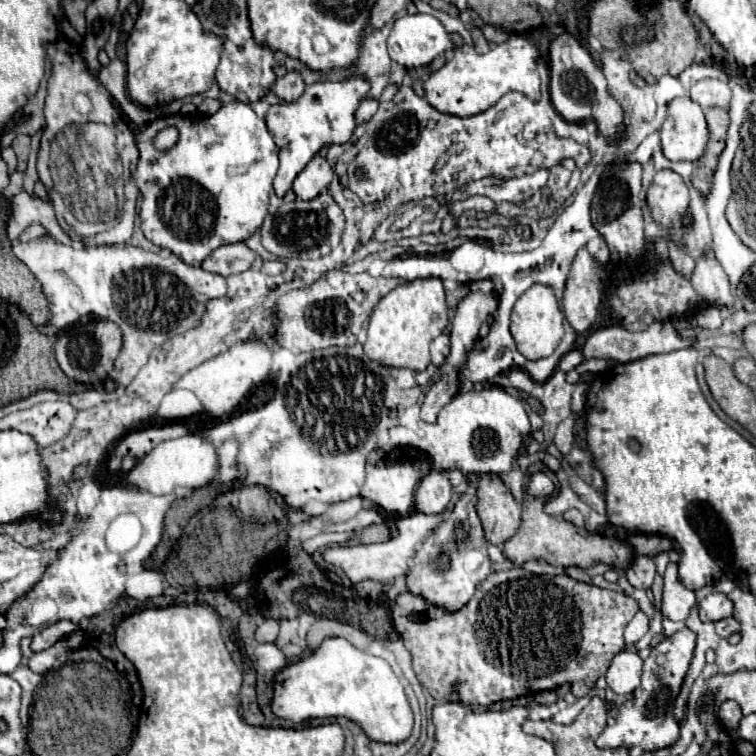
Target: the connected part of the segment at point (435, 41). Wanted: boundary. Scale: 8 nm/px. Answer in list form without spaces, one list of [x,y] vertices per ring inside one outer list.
[[[403,15],[387,39],[389,55],[403,67],[429,65],[439,53],[453,51],[453,43],[445,27],[433,15]]]

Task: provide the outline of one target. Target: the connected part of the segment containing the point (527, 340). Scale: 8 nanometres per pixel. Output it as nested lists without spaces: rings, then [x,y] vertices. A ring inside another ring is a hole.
[[[533,285],[515,303],[511,313],[511,331],[517,349],[527,359],[549,357],[549,349],[555,349],[563,337],[563,313],[557,307],[557,299],[549,287]]]

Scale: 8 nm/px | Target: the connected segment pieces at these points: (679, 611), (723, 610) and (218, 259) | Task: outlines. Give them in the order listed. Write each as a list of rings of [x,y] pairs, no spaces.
[[[669,563],[665,571],[665,591],[661,615],[671,621],[683,621],[683,611],[689,611],[695,605],[695,593],[687,589],[677,577],[677,565]]]
[[[711,593],[699,603],[699,619],[703,623],[719,621],[721,617],[729,617],[733,611],[733,603],[723,593]]]
[[[233,243],[233,245],[223,245],[219,249],[215,249],[205,261],[203,261],[203,269],[229,277],[235,273],[243,273],[251,267],[255,259],[255,253],[245,245],[245,243]]]

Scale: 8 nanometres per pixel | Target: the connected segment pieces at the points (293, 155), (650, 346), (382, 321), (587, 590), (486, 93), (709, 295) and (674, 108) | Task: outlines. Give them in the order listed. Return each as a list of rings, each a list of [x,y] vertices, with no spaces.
[[[355,75],[343,81],[317,81],[305,87],[303,95],[291,103],[271,105],[267,111],[267,129],[279,147],[279,171],[273,181],[277,197],[283,197],[303,167],[321,151],[321,147],[347,143],[357,127],[355,111],[369,93],[371,85],[367,79]]]
[[[669,321],[653,323],[647,331],[641,331],[641,333],[631,333],[631,331],[625,331],[623,327],[613,325],[613,327],[601,327],[601,329],[593,331],[583,345],[583,355],[585,355],[585,359],[599,357],[599,359],[609,359],[609,361],[617,361],[617,363],[629,363],[629,361],[635,361],[635,359],[641,359],[641,357],[647,357],[653,353],[661,353],[661,347],[665,347],[665,353],[667,353],[667,351],[675,351],[675,349],[687,349],[693,343],[695,343],[695,339],[679,339],[675,335],[675,331],[671,331]]]
[[[425,277],[397,285],[377,303],[369,317],[365,353],[387,367],[409,367],[423,371],[429,363],[429,343],[447,327],[447,303],[441,279]]]
[[[517,567],[491,573],[477,585],[475,597],[457,613],[447,613],[419,595],[401,593],[395,599],[391,617],[413,657],[417,679],[435,699],[443,699],[451,689],[457,689],[463,703],[491,705],[495,701],[553,689],[563,683],[571,685],[575,697],[587,695],[595,687],[595,681],[605,675],[613,657],[625,649],[623,631],[637,611],[639,605],[635,599],[625,593],[579,583],[567,575],[533,575]]]
[[[511,35],[505,43],[493,45],[489,53],[477,55],[471,45],[453,51],[451,59],[425,83],[425,99],[441,113],[471,117],[487,111],[509,91],[521,91],[529,99],[541,99],[541,79],[537,71],[539,51],[521,35]]]
[[[701,255],[697,259],[691,275],[691,283],[699,295],[703,295],[709,301],[717,301],[719,305],[733,311],[733,295],[731,295],[729,279],[715,257]]]
[[[673,99],[661,127],[661,145],[669,161],[697,161],[707,145],[707,123],[691,99]]]

